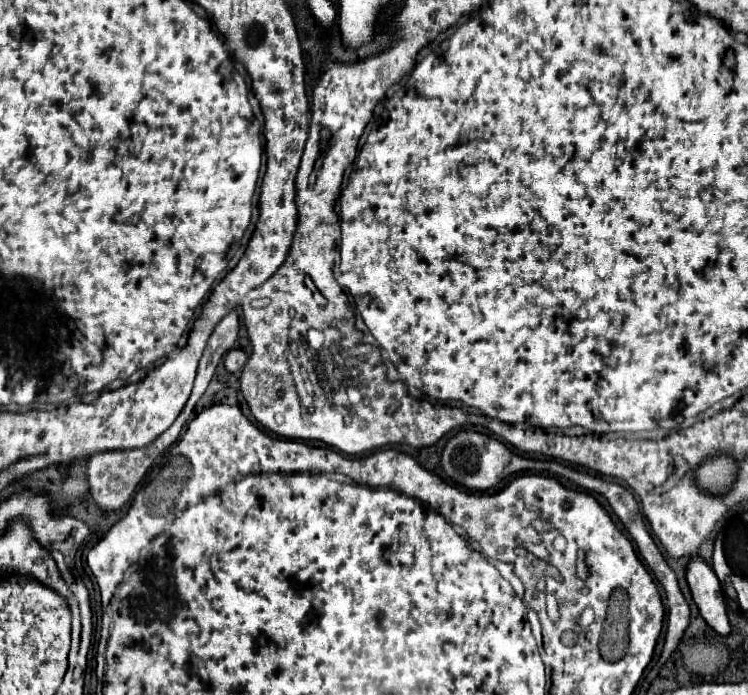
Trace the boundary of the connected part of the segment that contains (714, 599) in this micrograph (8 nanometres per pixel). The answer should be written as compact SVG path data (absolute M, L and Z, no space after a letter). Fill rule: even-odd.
M693 556L687 568L687 582L703 620L719 636L729 636L731 624L727 618L727 604L721 592L721 582L711 570L711 566L705 564L701 558Z

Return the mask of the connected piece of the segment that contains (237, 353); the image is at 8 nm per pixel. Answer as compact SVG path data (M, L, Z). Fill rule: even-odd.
M233 348L225 356L225 370L227 372L239 372L245 366L245 362L247 362L245 352L241 348Z

